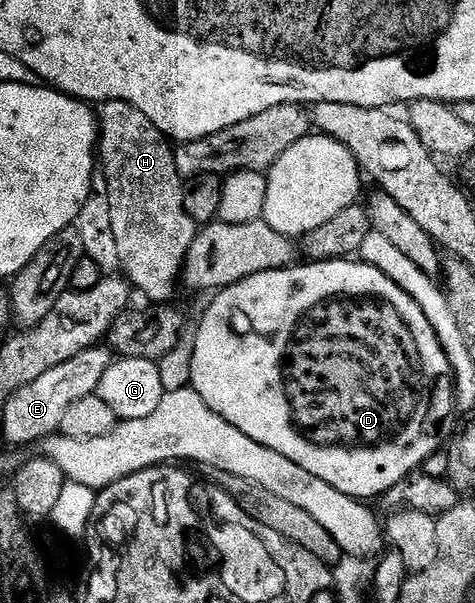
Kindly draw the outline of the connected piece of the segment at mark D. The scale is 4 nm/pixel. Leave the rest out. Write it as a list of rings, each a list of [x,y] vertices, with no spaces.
[[[357,258],[301,262],[291,268],[280,268],[263,274],[255,274],[251,278],[243,278],[229,288],[220,289],[214,296],[217,297],[210,302],[209,309],[206,310],[205,317],[202,318],[201,325],[198,326],[197,332],[195,331],[193,336],[195,354],[191,358],[191,387],[194,392],[199,394],[199,398],[203,398],[203,402],[207,402],[207,406],[211,406],[211,410],[215,410],[215,414],[219,414],[224,420],[231,422],[231,426],[243,430],[243,434],[247,434],[247,438],[255,438],[255,442],[275,450],[275,454],[283,454],[283,458],[291,458],[291,462],[295,462],[295,466],[303,466],[303,470],[307,470],[307,474],[315,474],[315,478],[323,478],[323,482],[327,482],[327,486],[335,486],[335,490],[353,496],[362,502],[372,501],[372,496],[374,498],[384,496],[387,490],[391,490],[391,486],[395,486],[400,480],[406,480],[409,473],[420,469],[422,462],[432,452],[438,451],[437,427],[448,418],[449,411],[452,410],[453,412],[455,408],[454,370],[439,342],[439,338],[435,334],[435,330],[431,330],[431,322],[427,322],[427,314],[423,314],[423,310],[419,310],[419,302],[415,302],[415,298],[411,298],[406,292],[399,290],[399,286],[395,286],[395,282],[391,282],[391,278],[387,278],[387,274],[383,274],[383,270],[379,270]]]

